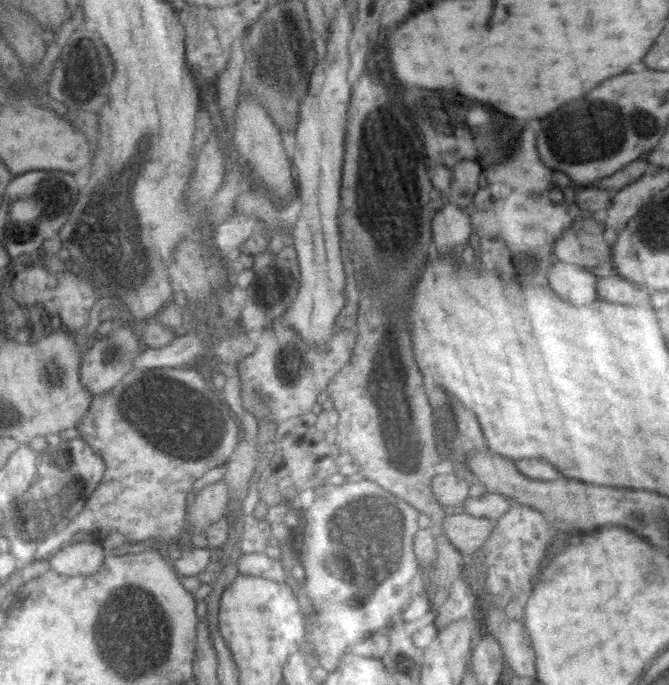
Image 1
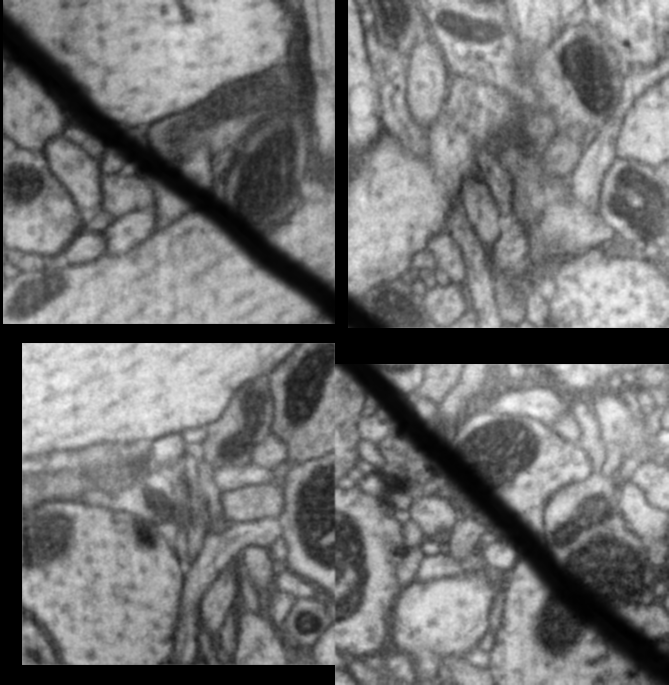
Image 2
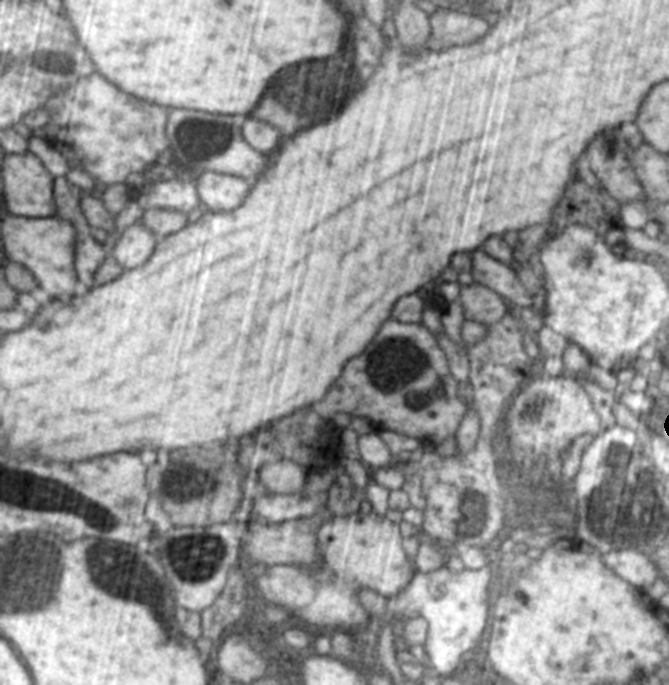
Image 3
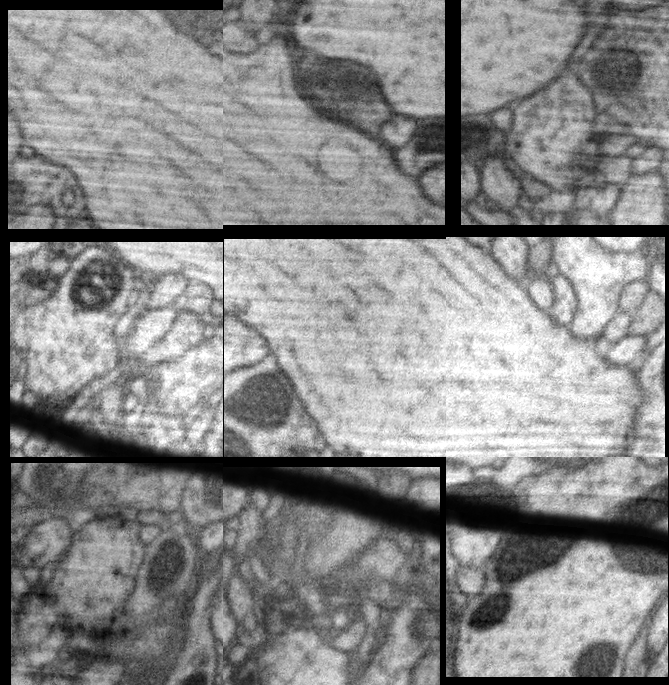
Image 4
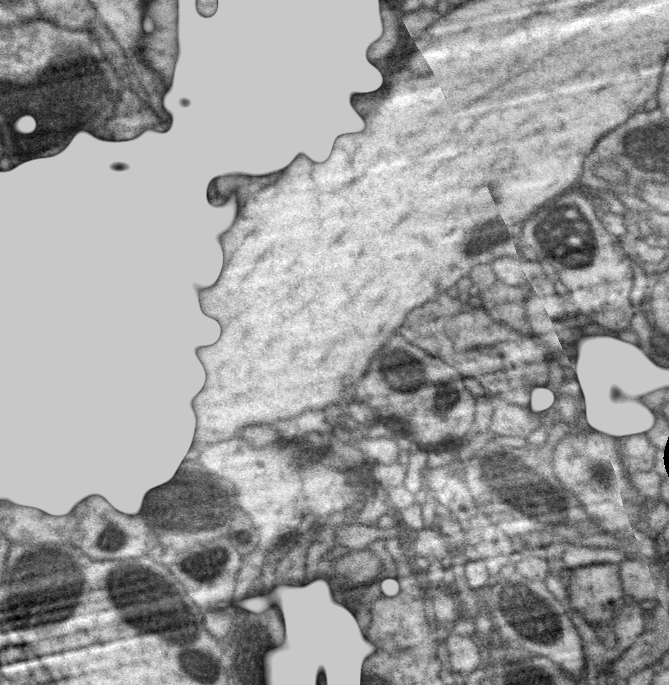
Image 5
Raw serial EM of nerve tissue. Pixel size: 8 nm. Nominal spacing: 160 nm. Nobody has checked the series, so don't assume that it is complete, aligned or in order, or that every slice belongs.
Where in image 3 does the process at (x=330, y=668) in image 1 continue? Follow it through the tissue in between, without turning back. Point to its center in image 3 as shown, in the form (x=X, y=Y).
(x=361, y=551)

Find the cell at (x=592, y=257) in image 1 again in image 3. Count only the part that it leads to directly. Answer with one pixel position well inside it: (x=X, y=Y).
(x=161, y=222)

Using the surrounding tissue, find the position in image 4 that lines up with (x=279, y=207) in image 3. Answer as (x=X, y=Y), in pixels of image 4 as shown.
(x=385, y=211)

